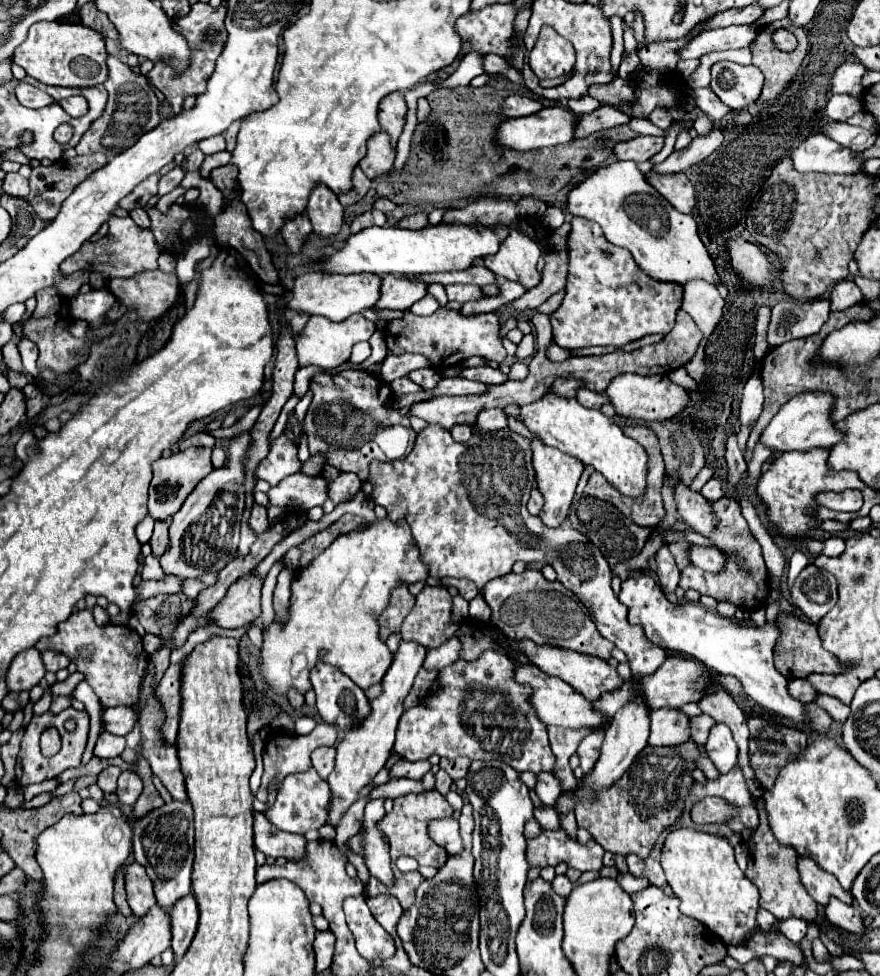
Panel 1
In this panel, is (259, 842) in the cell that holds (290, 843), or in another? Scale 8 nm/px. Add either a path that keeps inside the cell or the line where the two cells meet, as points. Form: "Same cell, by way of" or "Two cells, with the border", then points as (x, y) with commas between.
Same cell, by way of (281, 839), (263, 844)

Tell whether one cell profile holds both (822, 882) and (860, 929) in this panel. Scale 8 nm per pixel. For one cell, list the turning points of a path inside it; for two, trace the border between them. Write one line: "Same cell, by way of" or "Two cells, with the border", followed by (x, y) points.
Two cells, with the border (823, 909), (826, 906), (828, 906), (830, 900), (833, 897), (836, 897), (838, 900), (841, 900), (842, 902), (845, 902), (849, 905), (855, 904)

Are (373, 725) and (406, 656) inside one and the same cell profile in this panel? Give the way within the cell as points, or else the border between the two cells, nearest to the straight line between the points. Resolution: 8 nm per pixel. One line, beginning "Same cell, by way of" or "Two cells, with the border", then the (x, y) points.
Same cell, by way of (392, 691)

